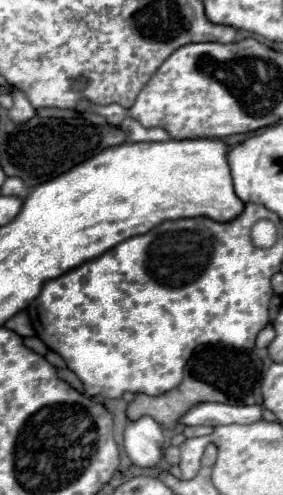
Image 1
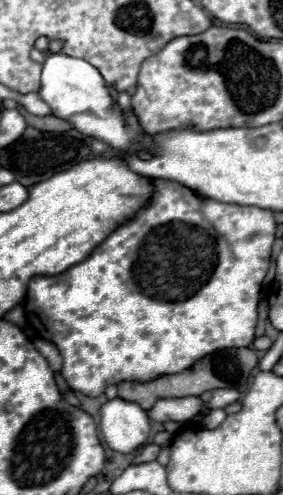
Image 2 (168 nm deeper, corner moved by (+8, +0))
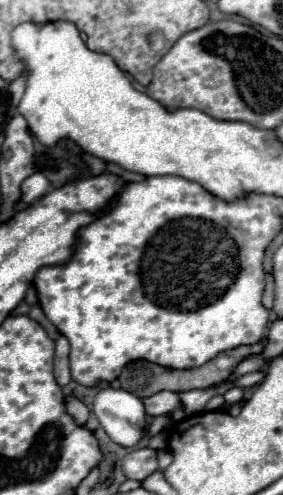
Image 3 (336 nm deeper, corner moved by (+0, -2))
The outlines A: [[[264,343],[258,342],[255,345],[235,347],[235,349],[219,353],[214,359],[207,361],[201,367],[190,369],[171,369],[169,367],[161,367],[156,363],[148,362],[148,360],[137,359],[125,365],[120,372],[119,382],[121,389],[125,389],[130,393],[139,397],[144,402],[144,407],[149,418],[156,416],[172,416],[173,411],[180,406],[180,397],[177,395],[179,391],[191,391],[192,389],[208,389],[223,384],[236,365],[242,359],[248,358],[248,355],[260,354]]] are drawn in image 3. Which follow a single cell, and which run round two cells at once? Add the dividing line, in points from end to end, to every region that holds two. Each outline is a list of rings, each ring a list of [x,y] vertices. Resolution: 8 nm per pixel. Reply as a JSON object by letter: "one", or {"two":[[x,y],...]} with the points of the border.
{"A":{"two":[[176,393],[165,389],[142,399]]}}

